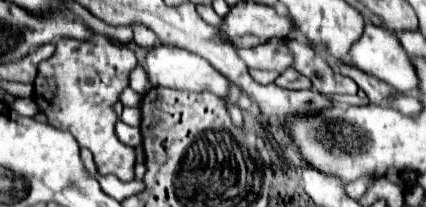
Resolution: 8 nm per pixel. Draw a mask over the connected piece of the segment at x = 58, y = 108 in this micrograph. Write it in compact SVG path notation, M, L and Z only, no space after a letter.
M100 34L86 42L62 38L56 44L54 56L40 62L32 92L32 100L38 104L38 110L46 114L48 124L58 130L68 130L78 140L80 148L88 148L94 154L100 174L114 174L122 182L134 178L136 154L114 134L114 124L118 120L114 104L120 100L122 90L128 88L128 76L134 68L134 52L126 50L126 46L112 44Z

